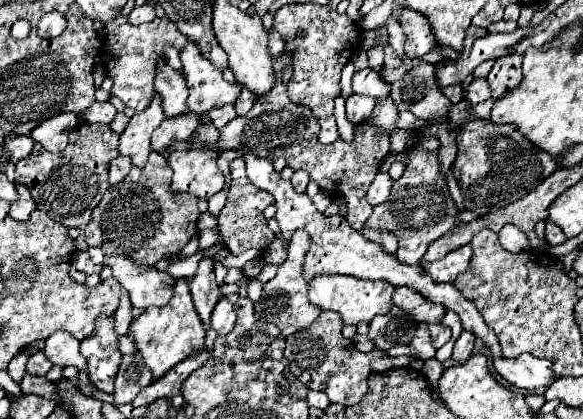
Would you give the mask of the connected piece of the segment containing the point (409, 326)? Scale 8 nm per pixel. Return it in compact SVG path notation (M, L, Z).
M392 307L388 315L378 315L370 323L368 339L382 351L388 351L394 345L408 345L412 341L412 331L418 323L400 307Z

